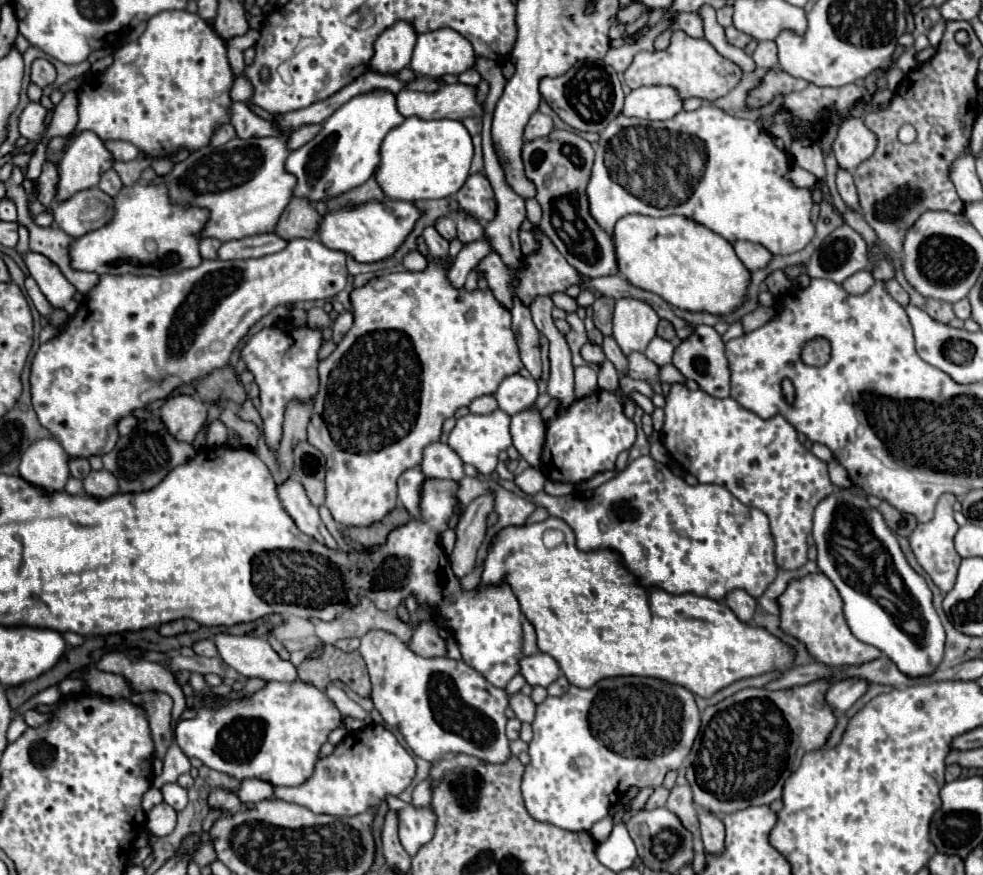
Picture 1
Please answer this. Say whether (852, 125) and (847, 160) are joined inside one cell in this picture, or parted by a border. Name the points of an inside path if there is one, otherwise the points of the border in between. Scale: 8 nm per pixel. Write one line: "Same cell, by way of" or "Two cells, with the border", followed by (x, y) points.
Same cell, by way of (850, 143)

